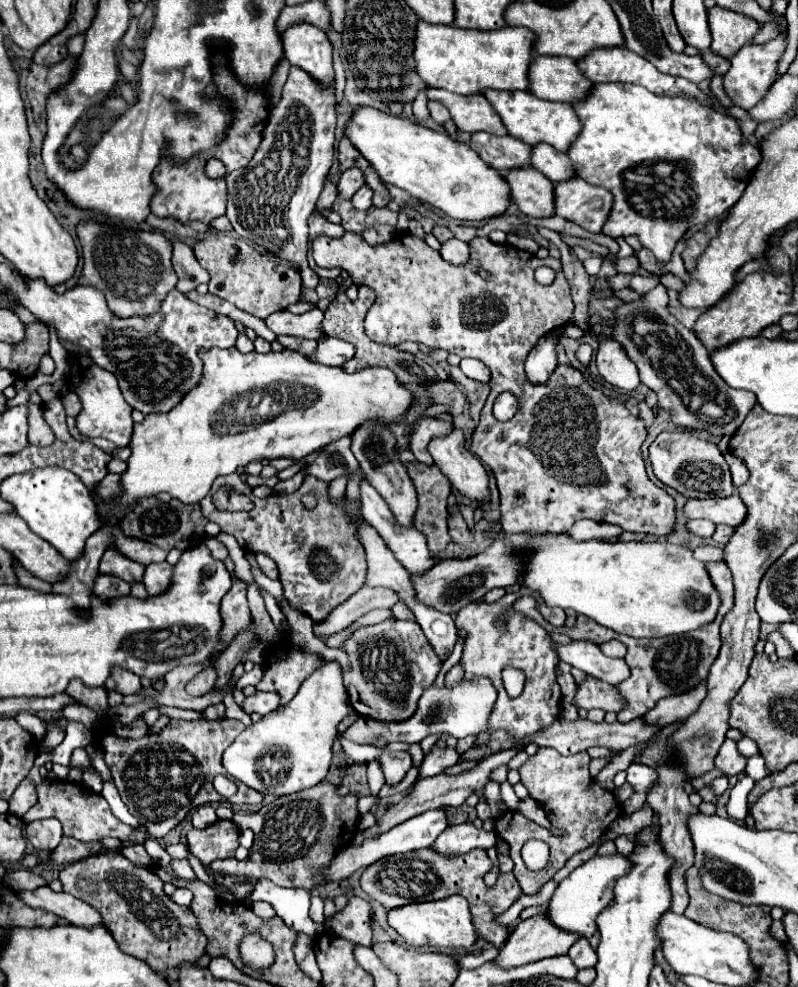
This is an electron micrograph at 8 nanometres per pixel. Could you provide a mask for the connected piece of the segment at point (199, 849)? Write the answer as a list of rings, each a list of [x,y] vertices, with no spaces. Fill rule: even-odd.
[[[216,820],[212,826],[186,832],[190,852],[204,864],[210,866],[214,860],[232,858],[238,848],[240,828],[232,820]]]

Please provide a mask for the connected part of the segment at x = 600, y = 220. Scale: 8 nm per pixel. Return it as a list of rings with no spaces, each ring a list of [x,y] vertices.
[[[572,178],[564,184],[556,184],[556,214],[570,220],[588,232],[602,232],[612,208],[612,194],[604,188],[592,186],[582,178]]]

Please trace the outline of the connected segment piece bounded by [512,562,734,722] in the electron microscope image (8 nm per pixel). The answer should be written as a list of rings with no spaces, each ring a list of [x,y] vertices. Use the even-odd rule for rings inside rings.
[[[712,562],[706,564],[708,574],[712,576],[712,582],[716,584],[720,598],[722,598],[722,606],[718,610],[718,616],[712,624],[708,624],[708,628],[700,628],[696,632],[688,632],[684,636],[666,636],[666,638],[656,638],[656,640],[636,640],[636,638],[628,638],[628,636],[620,636],[600,624],[596,624],[592,618],[588,616],[578,616],[576,624],[572,628],[562,626],[554,628],[550,625],[538,612],[536,607],[536,600],[532,596],[523,596],[516,600],[516,608],[514,604],[513,610],[520,612],[532,618],[535,622],[540,624],[548,633],[559,632],[570,636],[572,640],[592,640],[592,642],[608,642],[608,640],[620,640],[622,644],[626,644],[628,654],[626,654],[626,662],[632,670],[630,678],[624,680],[622,684],[618,684],[620,694],[628,700],[628,708],[624,708],[618,714],[620,722],[628,722],[632,718],[638,716],[638,708],[654,708],[656,702],[664,696],[670,694],[680,694],[680,692],[688,692],[692,690],[696,684],[700,684],[702,680],[706,680],[712,662],[716,660],[718,652],[720,652],[720,624],[722,618],[732,610],[734,606],[734,584],[732,584],[732,574],[728,570],[728,566],[724,562]]]

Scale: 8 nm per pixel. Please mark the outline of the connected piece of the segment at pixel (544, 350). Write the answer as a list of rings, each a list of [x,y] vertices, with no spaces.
[[[552,332],[538,340],[526,358],[526,378],[530,384],[546,384],[556,368],[556,342]]]

